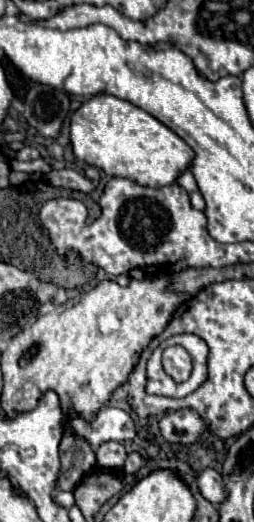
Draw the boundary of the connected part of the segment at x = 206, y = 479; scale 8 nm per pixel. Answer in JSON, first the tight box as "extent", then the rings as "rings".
{"extent":[198,467,226,505],"rings":[[[206,467],[206,469],[200,471],[200,475],[198,475],[198,489],[200,489],[202,497],[206,497],[214,505],[218,505],[220,501],[226,499],[222,477],[220,477],[218,471],[214,471],[210,467]]]}

